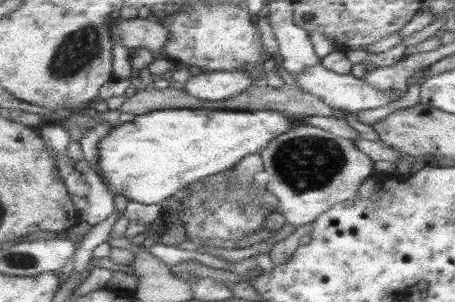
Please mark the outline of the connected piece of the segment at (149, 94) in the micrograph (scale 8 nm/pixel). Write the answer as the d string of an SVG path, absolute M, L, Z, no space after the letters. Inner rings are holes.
M170 86L164 89L150 87L137 90L136 94L127 97L118 108L118 113L132 113L137 116L149 111L182 109L182 107L200 109L198 98L194 99L183 89Z

